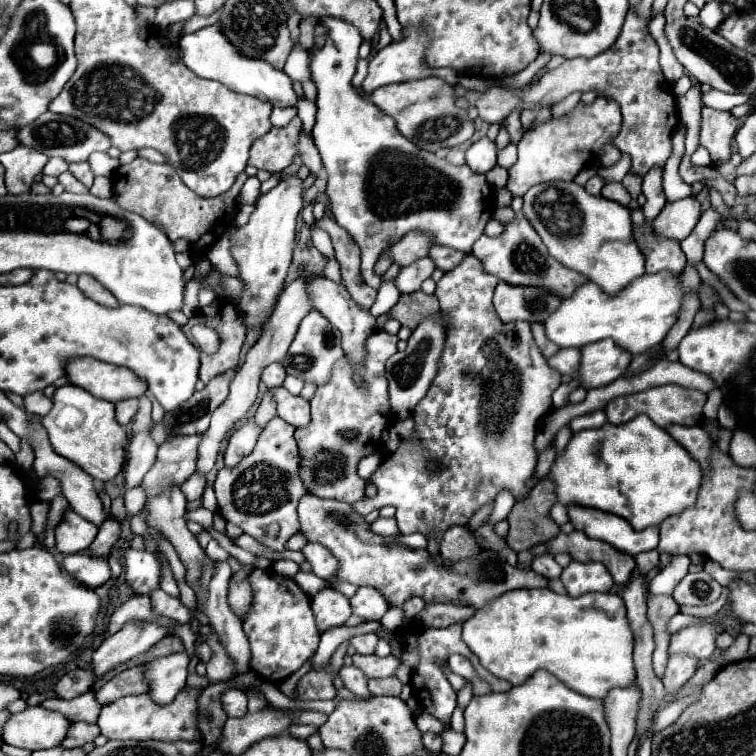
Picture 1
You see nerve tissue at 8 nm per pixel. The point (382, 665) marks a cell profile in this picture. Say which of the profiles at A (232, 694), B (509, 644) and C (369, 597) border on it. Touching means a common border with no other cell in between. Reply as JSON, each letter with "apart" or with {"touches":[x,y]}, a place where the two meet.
{"A":"apart","B":"apart","C":"apart"}

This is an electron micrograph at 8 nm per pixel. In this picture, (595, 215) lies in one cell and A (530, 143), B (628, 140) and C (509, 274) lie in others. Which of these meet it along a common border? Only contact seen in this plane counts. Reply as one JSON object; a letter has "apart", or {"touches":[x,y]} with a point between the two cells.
{"A":{"touches":[546,181]},"B":"apart","C":{"touches":[549,252]}}

